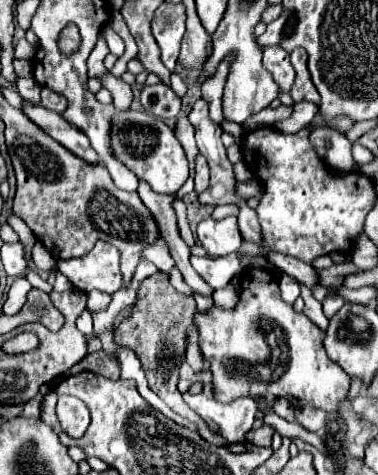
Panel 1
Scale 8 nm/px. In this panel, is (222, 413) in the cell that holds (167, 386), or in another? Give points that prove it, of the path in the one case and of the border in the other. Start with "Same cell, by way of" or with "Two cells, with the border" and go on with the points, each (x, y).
Two cells, with the border (180, 379), (178, 381), (178, 389), (183, 395), (185, 402), (189, 405), (189, 408), (201, 416), (207, 423), (207, 426), (221, 434), (228, 443)

